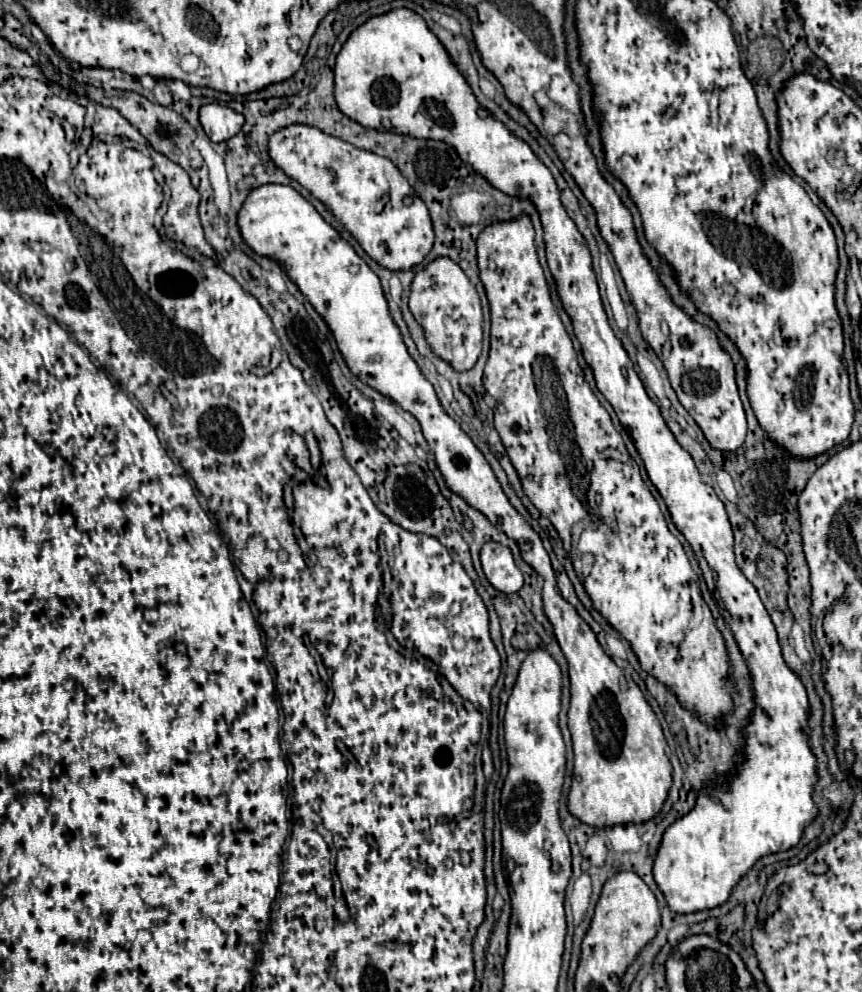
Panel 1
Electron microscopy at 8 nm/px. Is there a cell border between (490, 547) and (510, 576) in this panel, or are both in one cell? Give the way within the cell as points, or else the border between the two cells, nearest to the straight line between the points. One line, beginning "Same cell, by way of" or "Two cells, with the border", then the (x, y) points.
Same cell, by way of (491, 561), (509, 565)

